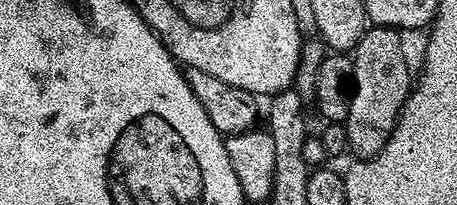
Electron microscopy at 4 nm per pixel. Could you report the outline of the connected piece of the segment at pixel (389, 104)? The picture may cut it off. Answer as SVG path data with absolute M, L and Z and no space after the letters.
M371 26L363 31L361 40L355 45L351 63L351 99L347 128L347 149L359 160L376 158L385 148L389 136L399 119L405 100L413 89L413 70L407 63L407 54L403 51L400 31L387 26Z

